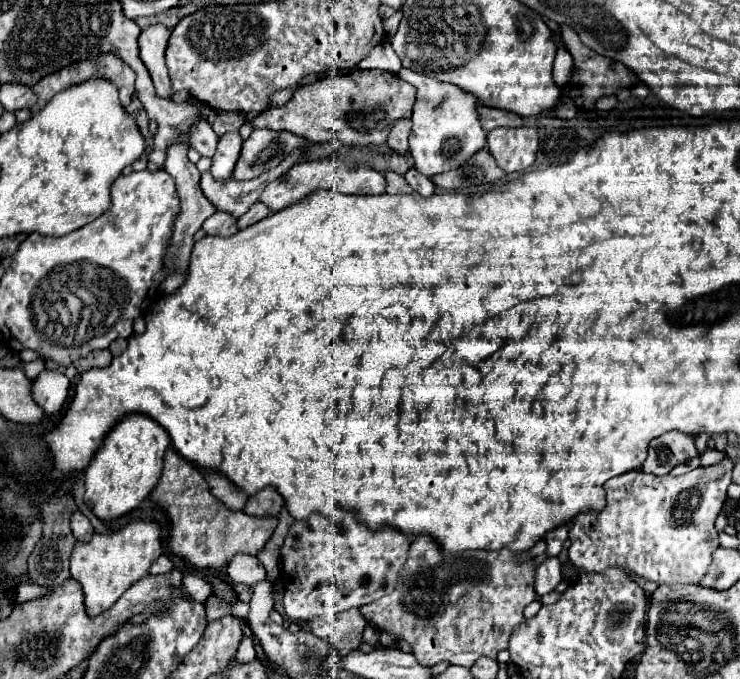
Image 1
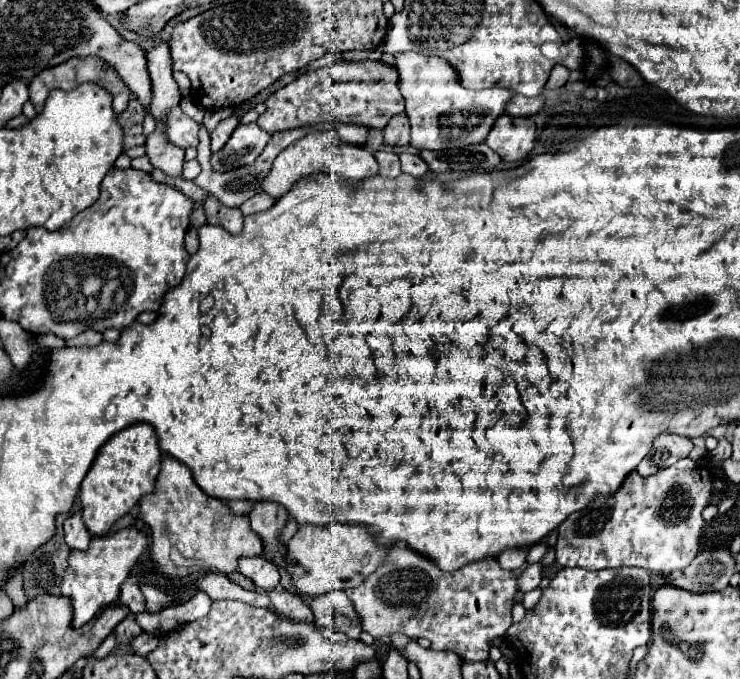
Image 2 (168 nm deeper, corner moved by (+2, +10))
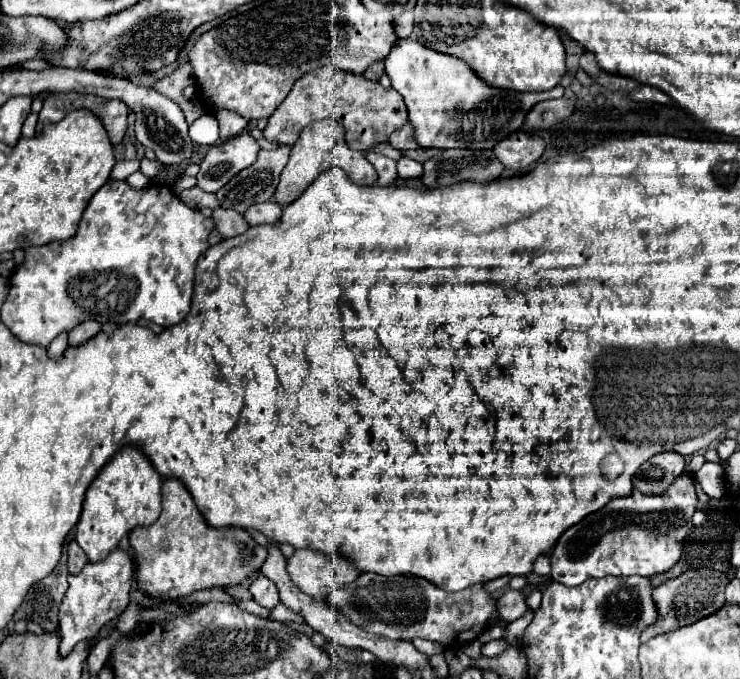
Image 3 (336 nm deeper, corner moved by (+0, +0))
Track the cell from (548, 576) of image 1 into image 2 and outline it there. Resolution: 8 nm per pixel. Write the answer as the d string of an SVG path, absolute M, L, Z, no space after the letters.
M534 563L530 567L526 567L520 575L518 575L518 591L526 593L526 591L532 591L538 587L542 579L542 565L540 563Z

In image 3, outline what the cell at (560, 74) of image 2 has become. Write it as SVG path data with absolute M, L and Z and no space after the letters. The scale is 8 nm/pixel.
M400 39L384 59L392 87L404 97L408 119L420 147L492 149L506 135L518 131L530 107L564 95L562 85L542 93L516 93L486 85L460 59L442 55L420 43Z

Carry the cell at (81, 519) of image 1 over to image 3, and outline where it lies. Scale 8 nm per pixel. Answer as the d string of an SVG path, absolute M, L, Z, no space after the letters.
M70 541L68 543L68 571L76 575L78 571L82 571L82 567L86 563L88 563L86 553L80 549L80 545L76 541Z

